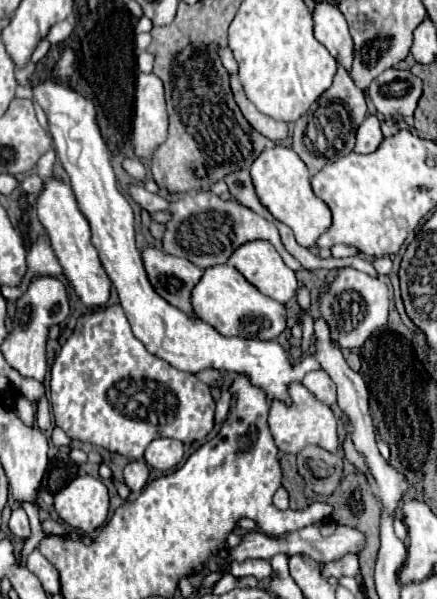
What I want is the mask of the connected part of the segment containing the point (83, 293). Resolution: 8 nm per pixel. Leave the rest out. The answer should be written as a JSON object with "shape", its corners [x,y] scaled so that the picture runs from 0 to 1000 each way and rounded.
{"shape":[[[126,297],[103,301],[98,321],[89,324],[89,334],[85,334],[85,357],[89,357],[89,367],[94,367],[103,387],[117,401],[117,411],[121,411],[126,427],[144,447],[144,457],[158,467],[158,474],[167,477],[181,501],[204,518],[236,514],[249,501],[249,491],[254,491],[254,471],[249,471],[249,461],[240,457],[240,451],[231,444],[231,434],[222,431],[217,411],[208,407],[204,371],[181,354],[162,311],[144,307]]]}

